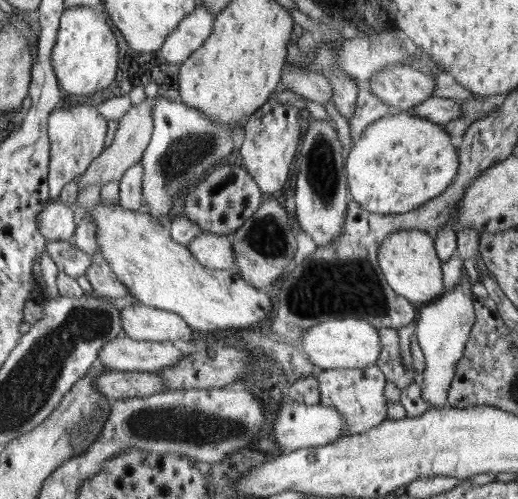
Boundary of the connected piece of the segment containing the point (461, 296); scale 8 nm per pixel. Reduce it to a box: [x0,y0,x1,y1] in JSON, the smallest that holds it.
[413,267,475,409]

